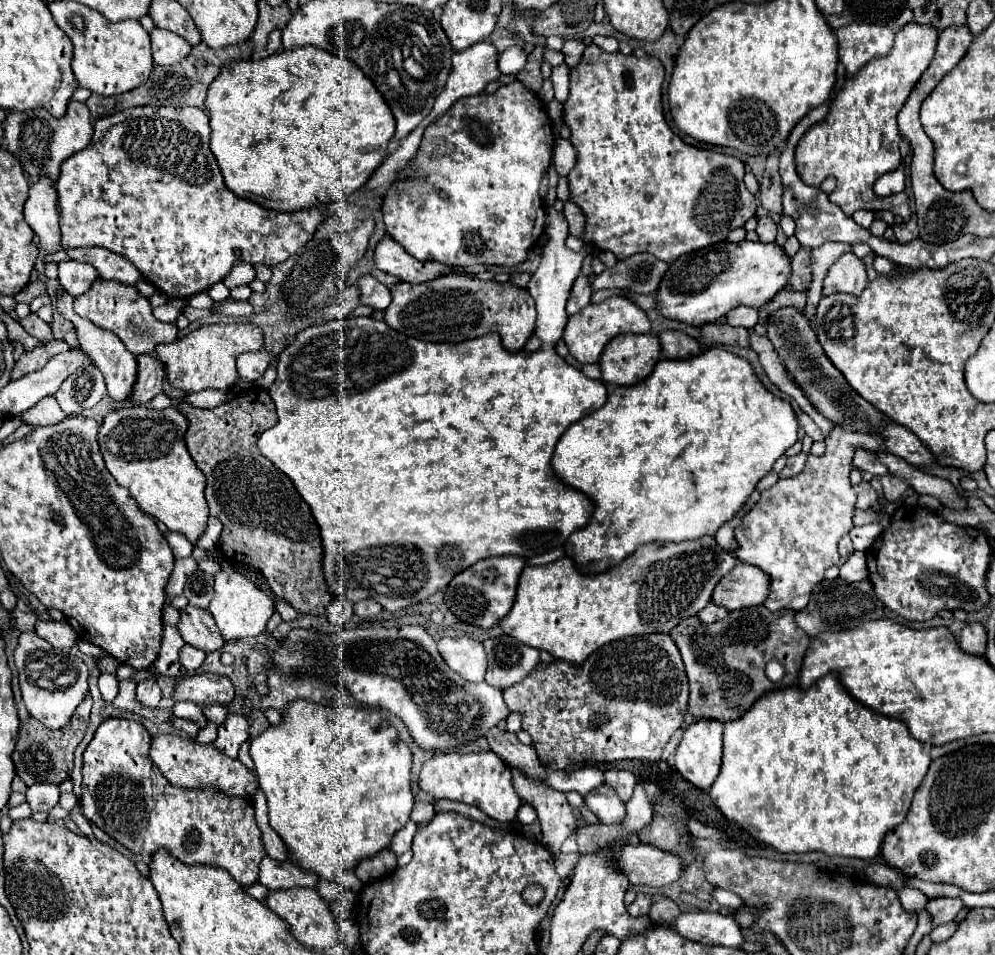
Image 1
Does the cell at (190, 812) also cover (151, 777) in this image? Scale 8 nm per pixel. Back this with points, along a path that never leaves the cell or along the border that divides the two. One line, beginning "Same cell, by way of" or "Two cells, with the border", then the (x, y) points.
Same cell, by way of (174, 813), (162, 805), (159, 797), (158, 789)

